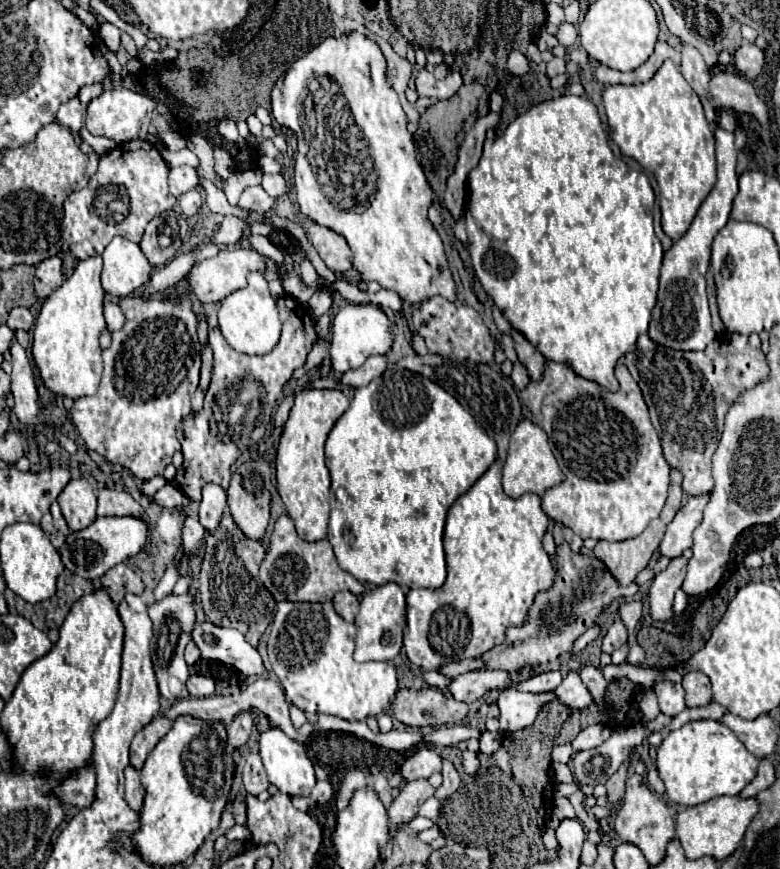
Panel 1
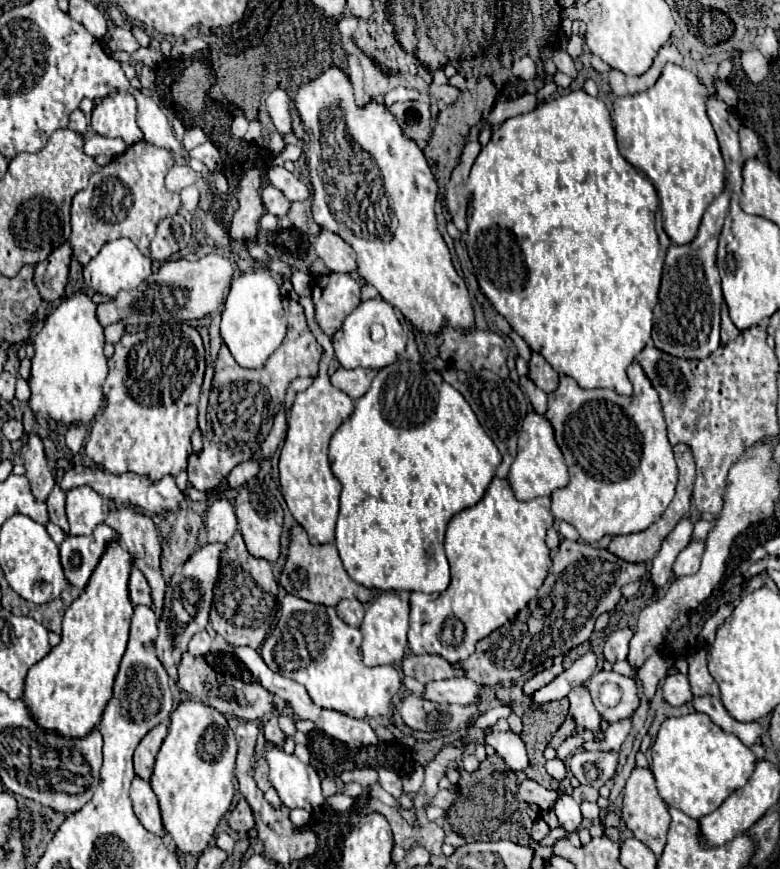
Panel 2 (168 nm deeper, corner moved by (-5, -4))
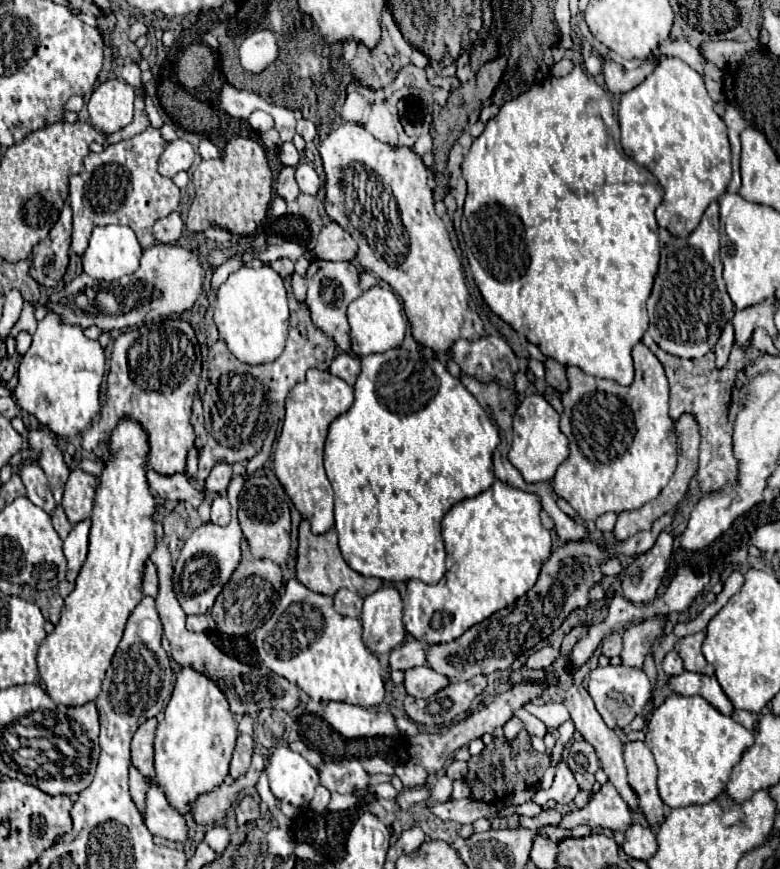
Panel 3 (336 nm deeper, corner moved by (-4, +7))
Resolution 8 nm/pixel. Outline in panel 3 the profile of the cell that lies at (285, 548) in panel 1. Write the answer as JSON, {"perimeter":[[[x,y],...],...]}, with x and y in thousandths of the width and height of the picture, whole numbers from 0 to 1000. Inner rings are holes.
{"perimeter":[[[388,597],[383,604],[383,632],[381,632],[381,666],[396,675],[404,682],[412,685],[429,685],[437,675],[455,680],[463,687],[471,687],[481,682],[488,675],[488,666],[483,664],[465,664],[458,657],[453,657],[442,643],[437,641],[435,627],[432,627],[432,611],[422,609],[417,616],[401,616],[396,609],[396,600]]]}

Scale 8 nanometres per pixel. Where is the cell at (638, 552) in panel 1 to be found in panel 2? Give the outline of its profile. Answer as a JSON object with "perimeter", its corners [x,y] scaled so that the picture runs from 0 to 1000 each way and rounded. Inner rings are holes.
{"perimeter":[[[869,511],[864,516],[864,527],[867,527],[867,534],[869,534],[869,559],[867,559],[867,571],[864,575],[859,578],[856,587],[851,587],[851,591],[846,594],[846,598],[841,598],[831,610],[823,610],[823,612],[815,612],[815,614],[805,614],[805,617],[787,617],[779,633],[785,638],[790,638],[792,642],[800,642],[803,647],[836,647],[836,642],[846,635],[846,628],[851,624],[851,619],[864,610],[864,605],[879,594],[879,589],[885,587],[885,573],[887,573],[887,559],[890,559],[890,545],[892,545],[892,539],[890,539],[890,527],[887,527],[887,520],[879,511]]]}

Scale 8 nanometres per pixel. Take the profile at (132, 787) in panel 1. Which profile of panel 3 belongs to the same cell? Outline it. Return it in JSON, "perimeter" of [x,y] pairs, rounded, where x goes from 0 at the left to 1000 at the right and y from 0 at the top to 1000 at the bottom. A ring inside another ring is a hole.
{"perimeter":[[[194,899],[191,903],[194,906],[188,913],[188,954],[209,965],[237,970],[242,956],[240,942],[229,938],[224,929],[219,929],[212,913],[201,903],[196,903]]]}

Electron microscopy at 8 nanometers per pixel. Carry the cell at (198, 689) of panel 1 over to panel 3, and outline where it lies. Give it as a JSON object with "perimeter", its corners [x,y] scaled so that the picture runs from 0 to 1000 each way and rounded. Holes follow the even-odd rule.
{"perimeter":[[[209,620],[201,623],[201,629],[194,639],[194,646],[201,650],[201,657],[204,657],[204,685],[201,685],[201,703],[204,703],[204,710],[206,710],[206,717],[209,717],[209,724],[212,724],[212,733],[217,735],[219,740],[219,754],[222,758],[232,765],[232,768],[247,768],[253,770],[255,774],[271,779],[278,784],[281,793],[291,800],[294,804],[294,811],[296,811],[296,818],[304,820],[304,823],[329,823],[335,816],[340,814],[350,814],[350,816],[363,816],[363,818],[376,818],[383,807],[386,807],[386,795],[383,791],[373,788],[365,779],[345,772],[340,768],[340,774],[332,770],[324,770],[319,765],[312,765],[306,763],[304,758],[288,754],[286,749],[281,749],[273,738],[263,731],[263,728],[245,728],[237,724],[237,703],[232,701],[227,687],[224,687],[224,680],[222,680],[222,650],[219,650],[219,641],[217,641],[217,634],[209,625]]]}

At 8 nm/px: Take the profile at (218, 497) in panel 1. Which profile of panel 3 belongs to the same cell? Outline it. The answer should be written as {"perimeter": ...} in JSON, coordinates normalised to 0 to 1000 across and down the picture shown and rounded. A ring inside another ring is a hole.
{"perimeter":[[[281,570],[271,579],[271,602],[286,606],[294,600],[296,600],[296,581],[294,581],[294,577],[291,577],[288,570]]]}

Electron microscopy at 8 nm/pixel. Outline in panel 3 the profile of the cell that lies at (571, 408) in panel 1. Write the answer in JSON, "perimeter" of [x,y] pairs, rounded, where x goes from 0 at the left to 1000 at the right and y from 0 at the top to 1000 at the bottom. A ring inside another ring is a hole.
{"perimeter":[[[824,395],[812,399],[812,415],[814,438],[806,445],[758,434],[742,422],[727,422],[729,450],[719,455],[724,468],[719,478],[719,496],[729,505],[729,526],[712,544],[709,565],[727,574],[747,600],[763,600],[778,588],[796,590],[824,583],[847,567],[868,535],[868,503],[858,478],[858,448],[850,420]]]}

